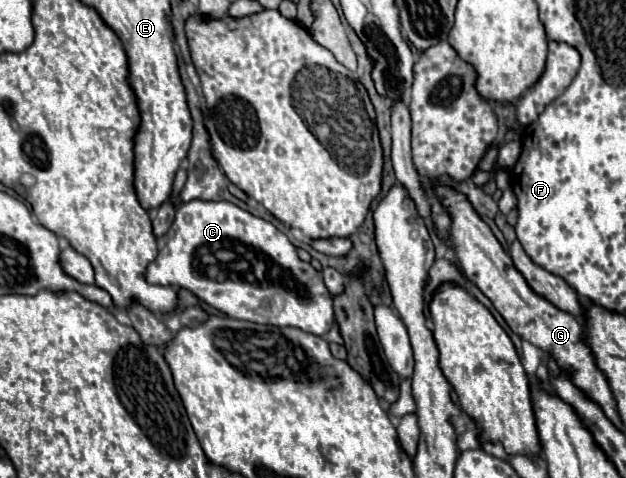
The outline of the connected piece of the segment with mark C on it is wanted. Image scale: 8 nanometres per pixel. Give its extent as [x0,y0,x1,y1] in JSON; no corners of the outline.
[146,203,334,335]

